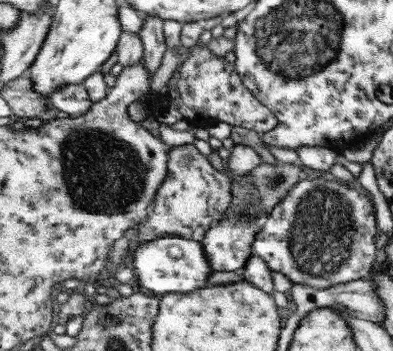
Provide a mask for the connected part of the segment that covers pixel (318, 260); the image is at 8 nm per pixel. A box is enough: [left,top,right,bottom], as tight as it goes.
[253,177,376,289]

